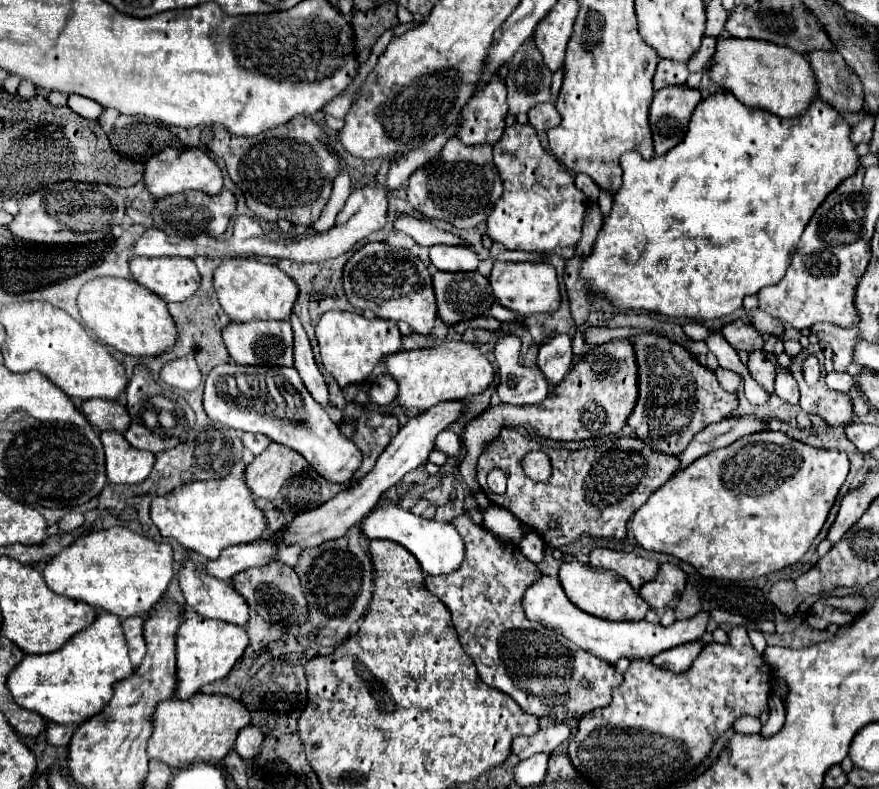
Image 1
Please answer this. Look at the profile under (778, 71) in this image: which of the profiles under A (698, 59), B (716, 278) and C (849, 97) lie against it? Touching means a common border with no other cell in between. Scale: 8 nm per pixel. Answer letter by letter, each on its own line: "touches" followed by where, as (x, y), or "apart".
A: touches (715, 48)
B: touches (765, 108)
C: touches (813, 74)

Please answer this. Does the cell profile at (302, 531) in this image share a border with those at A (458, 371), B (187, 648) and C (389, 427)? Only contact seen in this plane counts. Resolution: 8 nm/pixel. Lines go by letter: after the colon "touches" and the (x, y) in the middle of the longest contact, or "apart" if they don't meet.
A: touches (442, 401)
B: apart
C: touches (380, 455)

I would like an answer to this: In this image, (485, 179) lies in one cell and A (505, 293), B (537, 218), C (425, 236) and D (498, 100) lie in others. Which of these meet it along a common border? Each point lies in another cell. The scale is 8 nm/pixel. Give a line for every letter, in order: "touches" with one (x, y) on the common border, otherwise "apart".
A: apart
B: touches (499, 179)
C: touches (425, 218)
D: touches (472, 145)

